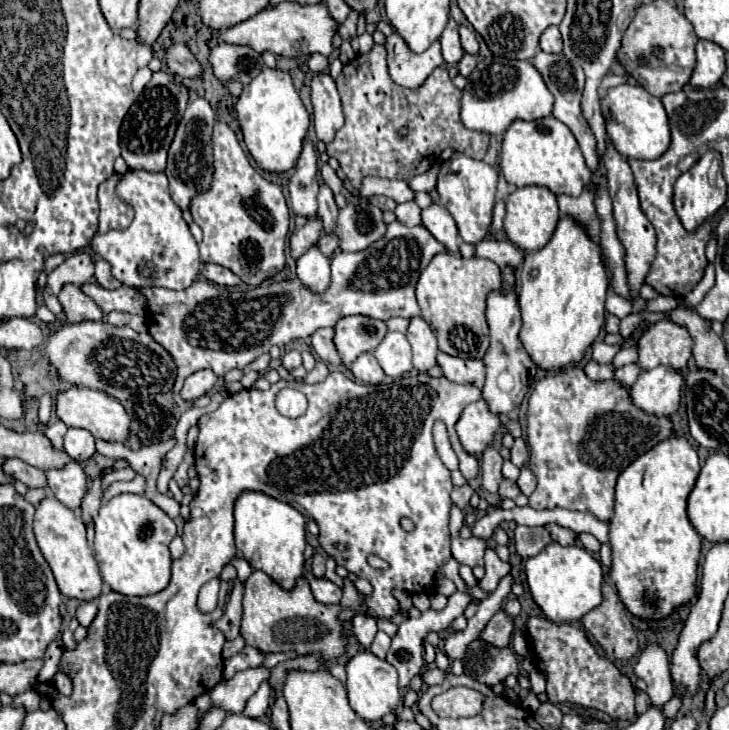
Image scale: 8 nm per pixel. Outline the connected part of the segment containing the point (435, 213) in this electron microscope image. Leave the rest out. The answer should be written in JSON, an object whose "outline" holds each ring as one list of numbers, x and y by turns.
{"outline":[[432,204,422,210,422,226,446,246,450,254,458,254,458,230,454,218,440,204]]}

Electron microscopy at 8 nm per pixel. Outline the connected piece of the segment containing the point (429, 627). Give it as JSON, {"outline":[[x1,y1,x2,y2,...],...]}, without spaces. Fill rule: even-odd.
{"outline":[[454,592,450,598,448,598,448,606,442,610,442,612,434,612,434,610,426,610,420,618,408,618,404,620,400,626,398,626,398,632,396,636,392,638,392,646,386,654,386,660,398,670,398,680,400,680,400,688,406,688,410,684,410,680,420,674,422,666,424,666,424,638,428,632,440,632,444,628,450,626,450,622,458,616,464,614,464,608,472,602,472,598,468,594,460,594,460,592]]}

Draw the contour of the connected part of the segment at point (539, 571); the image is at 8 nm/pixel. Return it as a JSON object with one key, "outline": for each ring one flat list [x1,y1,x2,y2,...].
{"outline":[[556,542,548,544,540,554,532,556,524,564,524,572,528,578,530,594,546,620,554,624,572,624,580,622,584,614,600,606,602,602,602,566,588,550,582,546,560,546]]}

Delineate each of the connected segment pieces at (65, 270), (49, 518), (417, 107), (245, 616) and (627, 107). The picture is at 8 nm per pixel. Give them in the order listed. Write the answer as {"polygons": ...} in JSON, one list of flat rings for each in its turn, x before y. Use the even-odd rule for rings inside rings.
{"polygons":[[[76,252,72,256,68,256,50,276,48,276,48,284,44,288,44,300,46,300,46,308,52,314,60,314,62,306,58,302,58,294,62,290,62,286,66,282,74,282,74,284,84,284,88,280,92,280,94,276,94,260,90,252]],[[46,496,40,506,36,508,34,518,34,534,38,540,38,546,50,564,54,578,58,582,60,592,66,598,76,600,94,600,102,592,102,576,98,570,98,562,94,558,92,548,88,548,86,540,86,528,80,516,76,516,68,506,58,502,54,496]],[[374,44,368,54,356,56,352,62,344,64,342,74,336,78,336,86,346,122,328,144,326,152,330,158,338,160,354,188,360,186,364,176,412,178,424,174,434,166,444,148,452,148,476,160,482,160,488,150,490,136,466,130,460,122,460,90,452,84,442,66,438,66,420,88,408,90,390,80,386,48],[400,126,410,128,408,138,396,136]],[[254,570,244,584,240,636,248,646,254,646,262,652,296,650,298,654,312,654,320,650,322,662,326,662,330,658,344,654,346,640,342,636,340,620,336,626,338,614,340,614,340,606,324,606,314,600,306,578,300,578,296,588,292,592,286,592,276,582,272,582,266,572]],[[622,84,616,88,608,88,606,96,600,100,606,118,606,134,612,146,624,154,624,158,642,158,654,160,662,156,670,144,670,126,668,116,660,98,648,94,638,84]]]}

